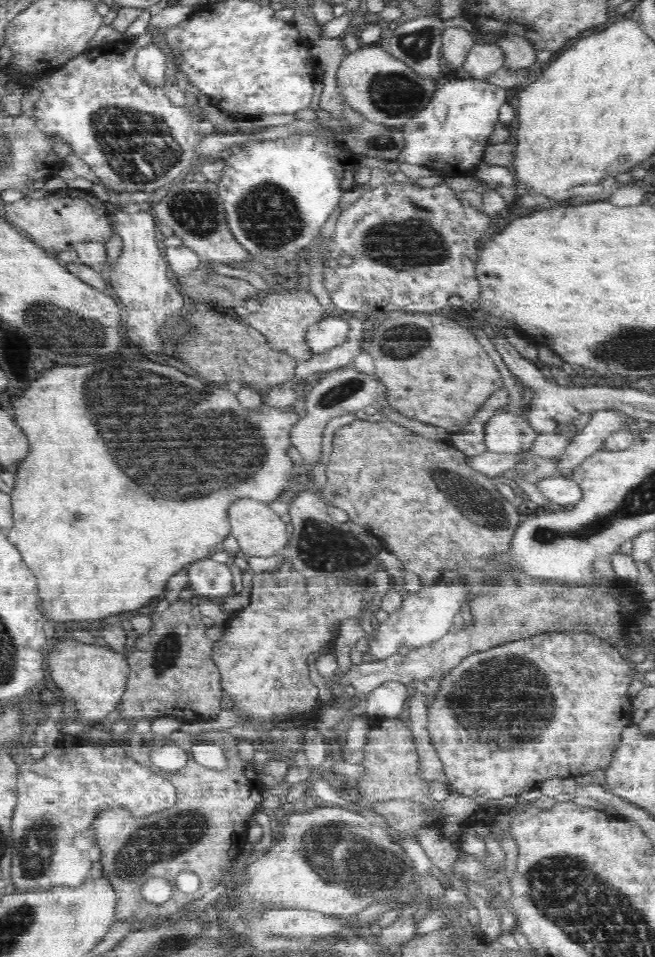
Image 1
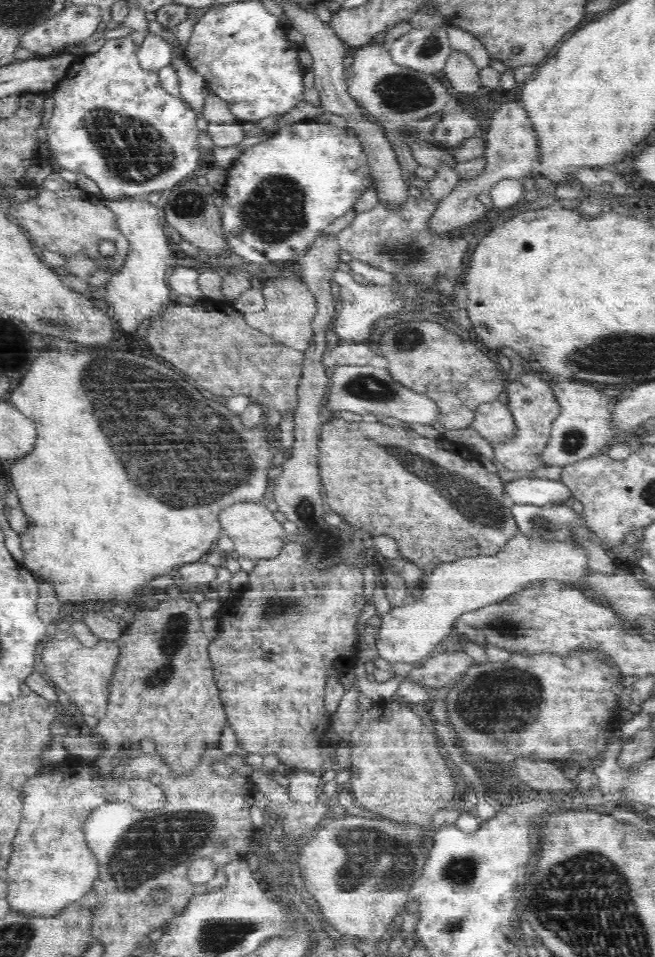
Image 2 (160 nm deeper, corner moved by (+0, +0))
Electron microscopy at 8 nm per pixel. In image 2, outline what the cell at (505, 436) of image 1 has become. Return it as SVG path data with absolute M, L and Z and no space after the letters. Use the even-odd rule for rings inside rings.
M498 400L478 408L472 428L491 446L496 443L513 441L516 431L518 431L512 411Z

